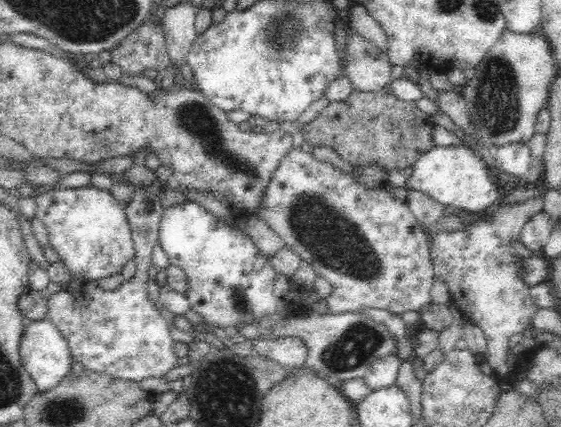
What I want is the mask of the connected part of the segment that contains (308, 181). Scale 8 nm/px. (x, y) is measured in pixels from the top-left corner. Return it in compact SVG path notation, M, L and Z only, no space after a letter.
M301 147L291 148L285 154L285 157L281 159L279 167L273 171L273 177L271 177L269 185L265 187L265 197L263 197L261 209L257 212L260 213L257 217L265 221L267 226L282 239L286 248L295 251L301 260L305 260L313 266L313 270L319 277L327 280L330 285L330 293L325 301L327 306L329 306L329 314L357 312L364 307L368 309L374 307L377 309L388 309L391 313L402 315L405 311L418 311L424 305L431 303L430 291L436 275L433 274L434 268L431 262L430 246L428 245L426 233L413 216L413 212L409 209L407 202L401 202L401 200L392 197L388 192L388 187L370 189L366 186L361 186L361 184L353 180L351 173L345 174L333 164L317 160L312 153L304 152Z

